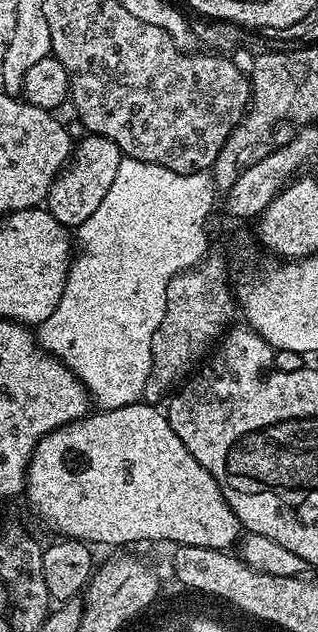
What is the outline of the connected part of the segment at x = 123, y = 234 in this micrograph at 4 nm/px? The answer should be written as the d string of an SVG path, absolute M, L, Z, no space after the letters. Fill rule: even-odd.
M123 157L120 163L120 171L116 171L116 179L112 187L108 187L108 195L104 195L104 203L84 219L82 225L76 229L76 245L82 248L82 254L75 256L70 262L70 273L64 283L64 295L60 295L60 303L56 303L56 311L48 315L48 319L37 326L36 340L47 353L58 358L63 365L68 366L75 375L82 380L86 392L95 402L99 401L102 409L115 409L125 405L133 405L133 397L136 397L140 389L145 389L148 373L152 367L152 335L156 327L159 327L164 318L165 289L169 281L181 270L193 268L205 256L208 246L206 237L206 220L210 217L210 189L212 190L212 177L209 172L181 173L172 171L168 167L160 167L156 163L144 163L140 159Z

